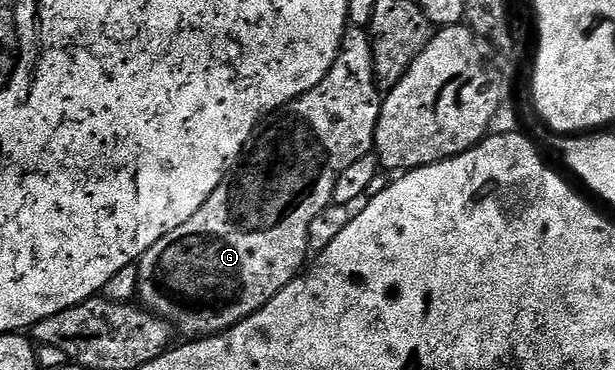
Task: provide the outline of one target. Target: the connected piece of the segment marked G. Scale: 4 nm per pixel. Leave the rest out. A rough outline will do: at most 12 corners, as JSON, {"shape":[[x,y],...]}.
{"shape":[[367,29],[272,111],[210,200],[138,259],[185,339],[306,266],[338,176],[373,153]]}

